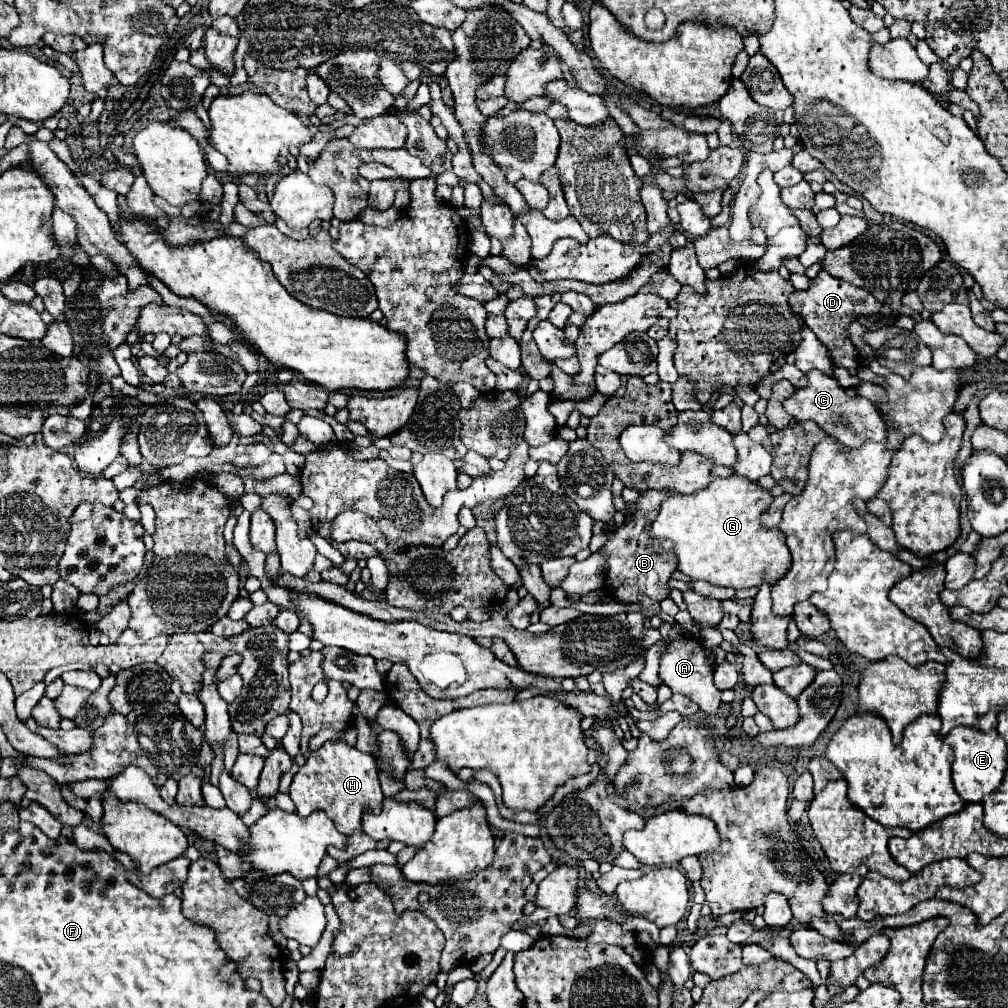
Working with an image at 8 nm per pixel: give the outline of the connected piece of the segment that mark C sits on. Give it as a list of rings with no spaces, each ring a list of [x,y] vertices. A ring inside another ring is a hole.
[[[811,370],[807,374],[809,384],[805,388],[795,390],[795,394],[783,402],[783,408],[795,418],[795,420],[813,420],[819,428],[827,430],[827,434],[831,434],[833,438],[837,438],[843,446],[847,448],[855,448],[867,440],[873,442],[883,442],[887,438],[887,426],[881,418],[881,414],[877,412],[877,408],[873,408],[873,404],[863,398],[863,396],[847,396],[845,390],[839,386],[839,382],[831,376],[821,374],[819,370]],[[875,412],[875,438],[863,438],[863,418],[867,418],[867,414]]]

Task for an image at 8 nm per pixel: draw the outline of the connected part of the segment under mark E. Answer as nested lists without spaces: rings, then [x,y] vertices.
[[[957,726],[955,730],[951,730],[945,736],[945,742],[955,752],[953,786],[965,802],[981,802],[983,796],[991,794],[1001,784],[1003,774],[1005,774],[1005,766],[1007,766],[1007,748],[1005,748],[1003,738],[995,730],[985,734],[977,728]]]

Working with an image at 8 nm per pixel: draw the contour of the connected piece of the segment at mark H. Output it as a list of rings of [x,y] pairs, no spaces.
[[[327,742],[321,746],[315,754],[309,756],[309,762],[299,768],[299,772],[293,776],[289,796],[297,806],[297,814],[307,818],[313,812],[323,810],[337,826],[341,834],[349,838],[349,848],[337,849],[329,846],[327,851],[337,862],[353,860],[355,856],[363,854],[365,850],[381,850],[385,842],[375,842],[373,838],[363,834],[361,828],[361,816],[367,810],[379,810],[383,802],[379,778],[377,778],[377,764],[371,754],[359,752],[357,748],[345,744],[345,742]]]

